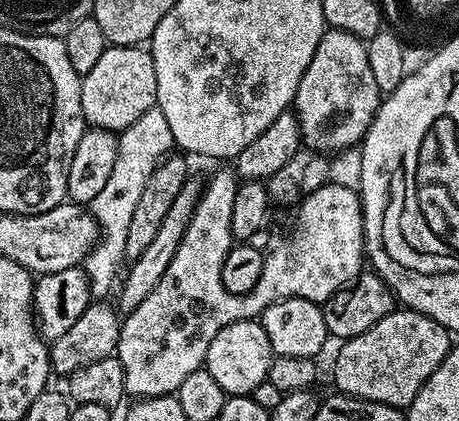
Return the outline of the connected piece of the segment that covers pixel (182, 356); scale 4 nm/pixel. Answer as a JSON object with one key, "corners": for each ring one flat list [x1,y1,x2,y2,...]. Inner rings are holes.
{"corners":[[326,182,310,197,302,197,299,202,297,227,293,235,278,250,270,249,265,254,263,272,251,292,232,294,223,288,223,280,213,270,213,254,189,254,197,250,197,222,187,224,187,232,171,260,163,280,155,284,151,296,139,304,130,314,124,315,121,324,121,335,115,357,123,364,125,393,130,399,158,398,164,394,176,395,179,384,187,380,191,372,202,369,211,340,227,324,248,322,260,319,263,311,271,304,288,298,302,298,318,304,324,304,339,288,349,285,366,265,365,233,363,232,363,212,361,196,354,187,340,187,339,184]]}

